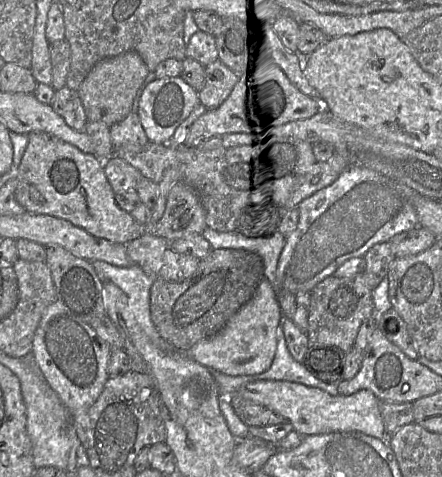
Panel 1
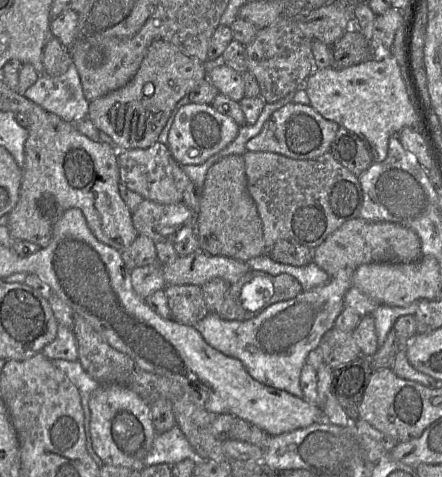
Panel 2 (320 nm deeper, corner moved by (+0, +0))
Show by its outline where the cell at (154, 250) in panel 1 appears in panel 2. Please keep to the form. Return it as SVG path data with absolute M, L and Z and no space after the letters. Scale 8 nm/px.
M288 103L274 111L265 122L260 133L246 143L252 152L273 152L298 159L316 159L329 152L339 125L323 118L311 105Z

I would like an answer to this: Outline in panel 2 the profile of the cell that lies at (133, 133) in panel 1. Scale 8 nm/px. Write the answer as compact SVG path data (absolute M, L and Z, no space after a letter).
M157 141L145 149L131 149L117 153L117 159L121 182L143 199L162 205L183 202L183 193L190 179L166 145Z

